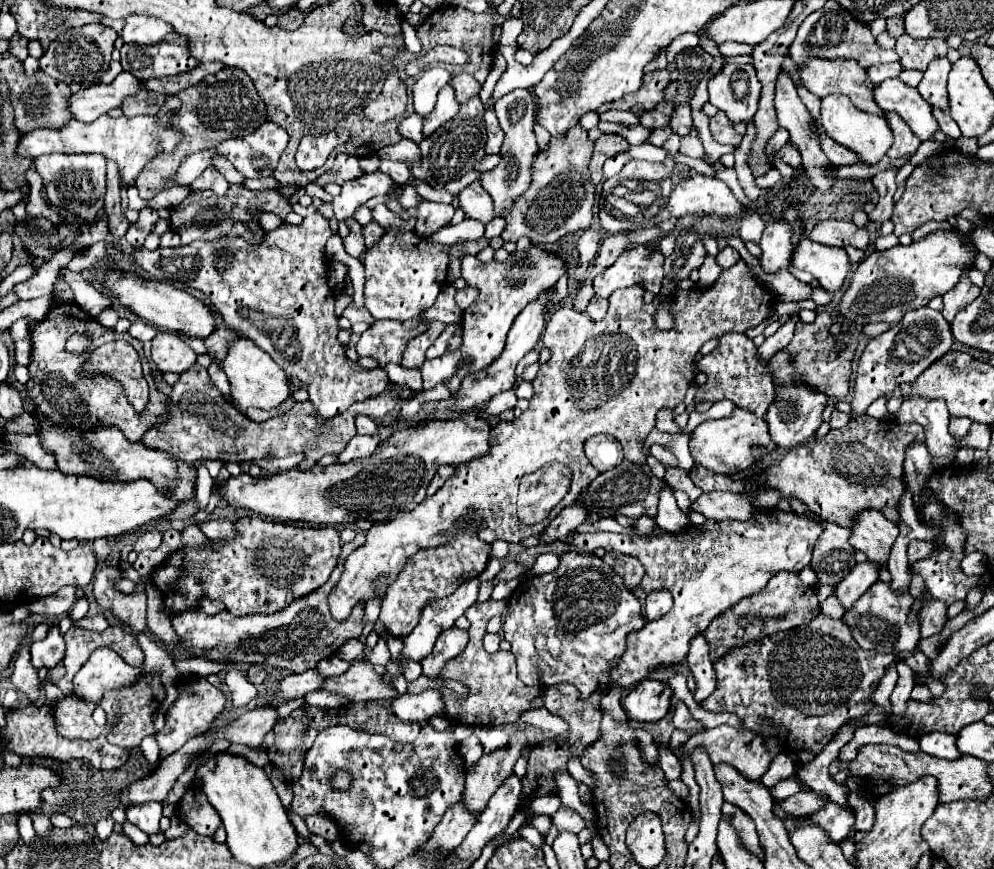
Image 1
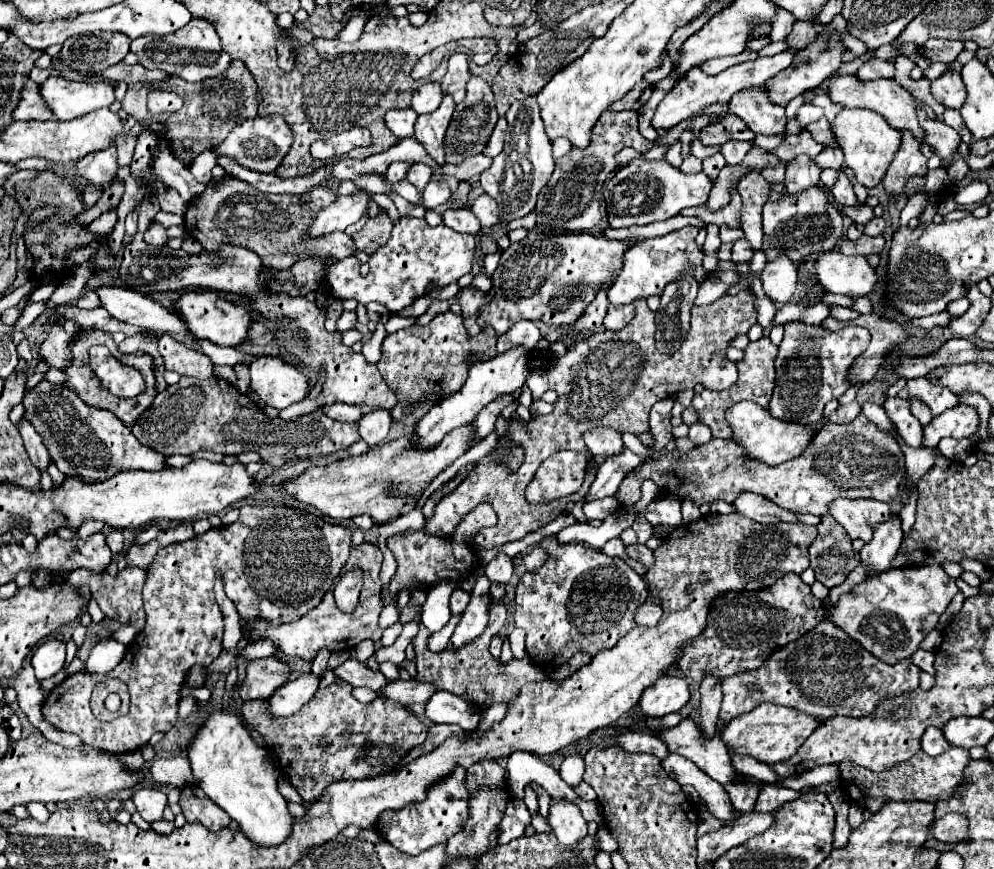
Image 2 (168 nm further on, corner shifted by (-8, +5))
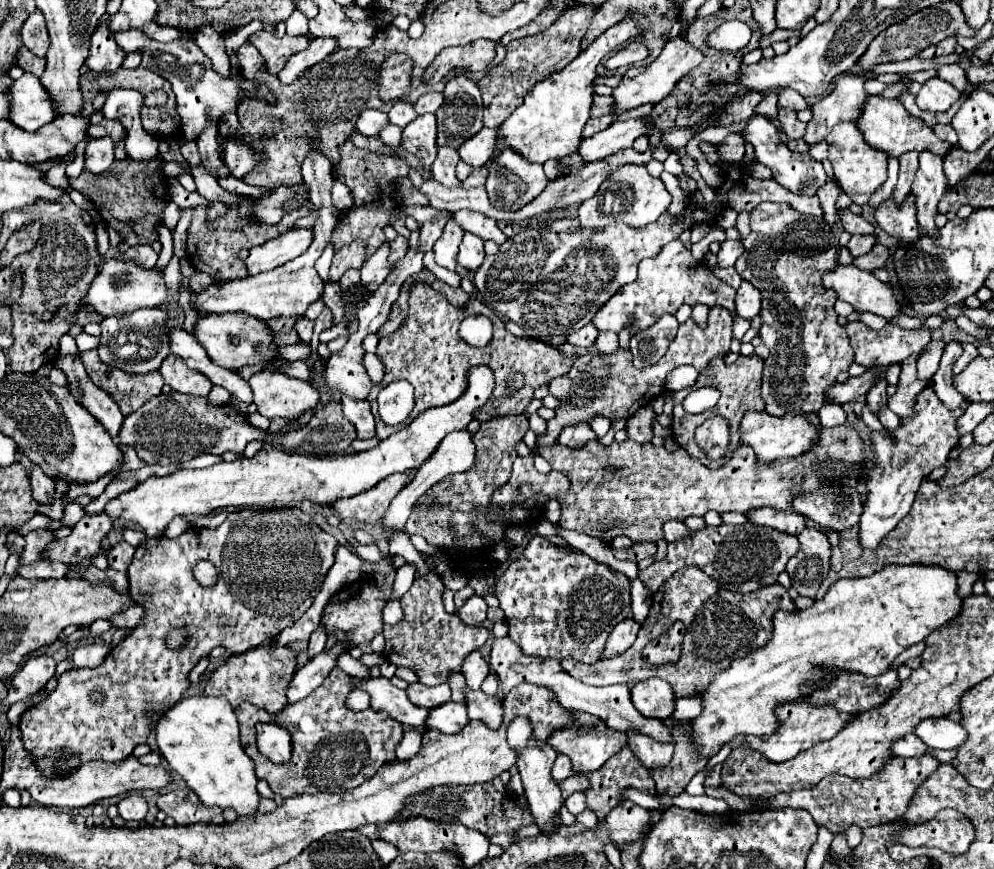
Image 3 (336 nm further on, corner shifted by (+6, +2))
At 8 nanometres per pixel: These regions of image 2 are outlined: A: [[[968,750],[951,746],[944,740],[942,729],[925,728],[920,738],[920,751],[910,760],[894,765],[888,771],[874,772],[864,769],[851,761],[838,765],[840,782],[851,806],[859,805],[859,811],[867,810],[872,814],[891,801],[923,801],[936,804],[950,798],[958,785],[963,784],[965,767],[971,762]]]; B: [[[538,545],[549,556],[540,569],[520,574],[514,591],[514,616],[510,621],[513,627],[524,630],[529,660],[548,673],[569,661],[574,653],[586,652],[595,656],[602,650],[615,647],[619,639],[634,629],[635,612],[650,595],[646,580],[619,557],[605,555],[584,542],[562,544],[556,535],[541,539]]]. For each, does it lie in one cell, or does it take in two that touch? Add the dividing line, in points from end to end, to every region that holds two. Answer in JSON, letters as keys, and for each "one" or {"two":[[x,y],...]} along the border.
{"A":{"two":[[952,746],[949,746],[935,756],[928,755],[920,750]]},"B":"one"}

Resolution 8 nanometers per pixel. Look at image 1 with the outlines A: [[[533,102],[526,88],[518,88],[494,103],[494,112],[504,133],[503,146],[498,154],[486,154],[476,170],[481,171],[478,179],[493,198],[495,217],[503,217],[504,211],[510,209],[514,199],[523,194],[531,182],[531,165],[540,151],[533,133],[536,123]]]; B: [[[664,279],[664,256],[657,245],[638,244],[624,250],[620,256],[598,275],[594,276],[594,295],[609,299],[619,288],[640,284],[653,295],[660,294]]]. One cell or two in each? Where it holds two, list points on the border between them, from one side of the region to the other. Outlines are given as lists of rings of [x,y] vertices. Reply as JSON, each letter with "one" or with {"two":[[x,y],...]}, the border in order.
{"A":{"two":[[500,152],[502,158],[496,166],[482,173]]},"B":"one"}

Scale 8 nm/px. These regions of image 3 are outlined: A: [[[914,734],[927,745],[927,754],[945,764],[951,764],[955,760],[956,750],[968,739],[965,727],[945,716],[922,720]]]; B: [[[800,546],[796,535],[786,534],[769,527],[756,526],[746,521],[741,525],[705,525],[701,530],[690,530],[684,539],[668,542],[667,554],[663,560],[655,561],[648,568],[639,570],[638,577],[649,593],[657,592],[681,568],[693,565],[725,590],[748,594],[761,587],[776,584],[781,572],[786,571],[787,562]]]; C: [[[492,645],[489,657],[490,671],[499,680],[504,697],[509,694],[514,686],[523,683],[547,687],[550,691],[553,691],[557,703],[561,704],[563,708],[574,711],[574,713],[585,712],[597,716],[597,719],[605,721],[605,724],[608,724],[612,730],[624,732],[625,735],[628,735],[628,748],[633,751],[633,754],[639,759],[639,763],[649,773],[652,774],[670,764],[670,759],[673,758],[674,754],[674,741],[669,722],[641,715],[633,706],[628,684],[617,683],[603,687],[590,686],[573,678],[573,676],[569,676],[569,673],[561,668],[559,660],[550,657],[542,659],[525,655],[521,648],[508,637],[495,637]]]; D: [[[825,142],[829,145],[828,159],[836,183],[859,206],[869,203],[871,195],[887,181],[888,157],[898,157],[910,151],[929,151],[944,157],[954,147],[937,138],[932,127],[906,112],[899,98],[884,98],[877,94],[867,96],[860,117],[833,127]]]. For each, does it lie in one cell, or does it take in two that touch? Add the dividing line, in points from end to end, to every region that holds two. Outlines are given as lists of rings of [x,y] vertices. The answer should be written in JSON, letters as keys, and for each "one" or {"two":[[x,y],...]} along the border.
{"A":{"two":[[928,747],[942,749],[955,750]]},"B":"one","C":{"two":[[627,734],[630,731],[636,731],[649,735],[658,741],[672,744]]},"D":{"two":[[854,121],[865,141],[872,147],[882,150],[888,156]]}}

